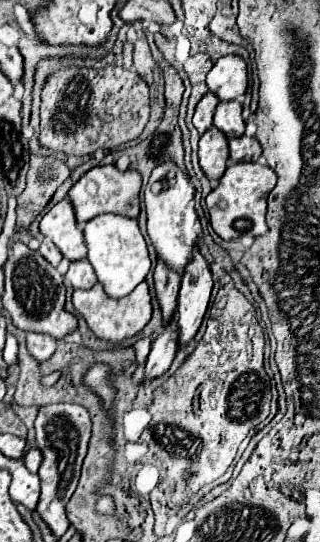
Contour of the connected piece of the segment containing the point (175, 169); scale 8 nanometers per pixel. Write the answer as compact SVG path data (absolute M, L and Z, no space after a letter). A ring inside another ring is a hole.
M164 161L152 169L148 185L144 189L144 203L148 213L148 235L170 269L182 273L182 267L190 261L192 245L196 245L196 211L194 211L194 187L190 185L188 173L174 161Z

